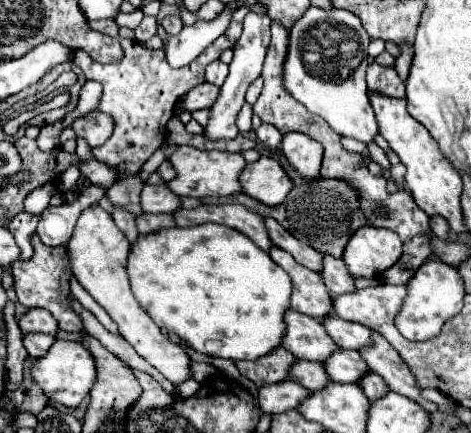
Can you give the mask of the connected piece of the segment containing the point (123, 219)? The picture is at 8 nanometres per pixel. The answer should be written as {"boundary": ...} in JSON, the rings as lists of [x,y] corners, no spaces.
{"boundary":[[[114,208],[112,212],[112,218],[116,222],[116,226],[120,228],[120,232],[124,232],[124,236],[134,244],[136,238],[138,238],[138,230],[136,230],[136,222],[134,222],[134,216],[128,214],[126,210],[120,210],[120,208]]]}

